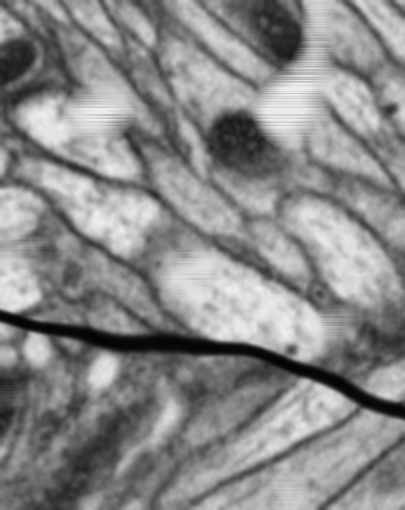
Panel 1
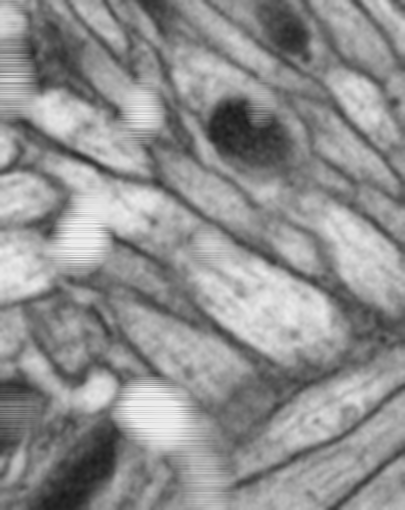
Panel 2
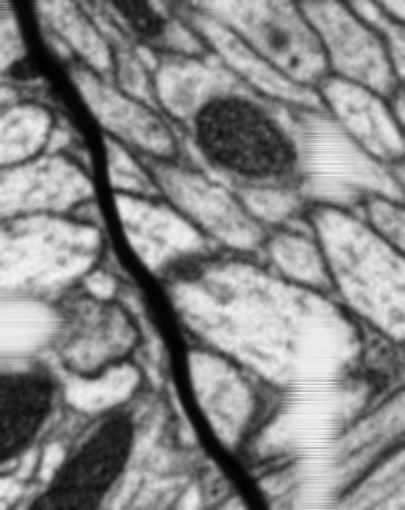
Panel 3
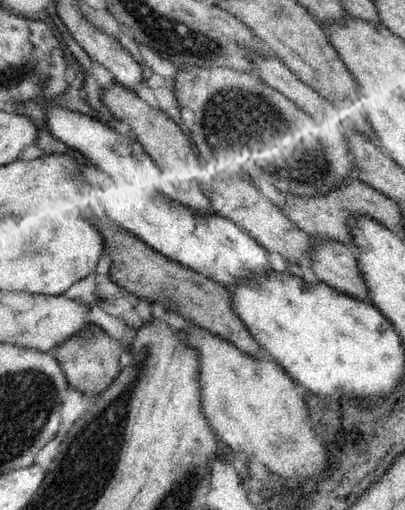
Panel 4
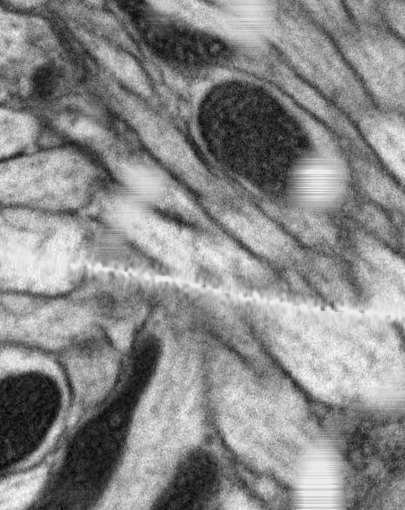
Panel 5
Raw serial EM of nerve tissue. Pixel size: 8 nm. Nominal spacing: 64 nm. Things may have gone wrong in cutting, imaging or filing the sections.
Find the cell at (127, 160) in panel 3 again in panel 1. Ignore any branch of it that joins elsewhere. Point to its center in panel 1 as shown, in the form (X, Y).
(87, 138)

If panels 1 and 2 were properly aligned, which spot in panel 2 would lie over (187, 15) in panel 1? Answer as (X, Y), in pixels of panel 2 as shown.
(188, 10)

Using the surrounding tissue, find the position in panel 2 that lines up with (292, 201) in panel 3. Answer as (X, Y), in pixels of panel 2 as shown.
(300, 197)

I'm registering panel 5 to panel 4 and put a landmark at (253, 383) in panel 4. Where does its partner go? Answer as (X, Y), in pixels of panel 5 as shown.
(254, 387)

